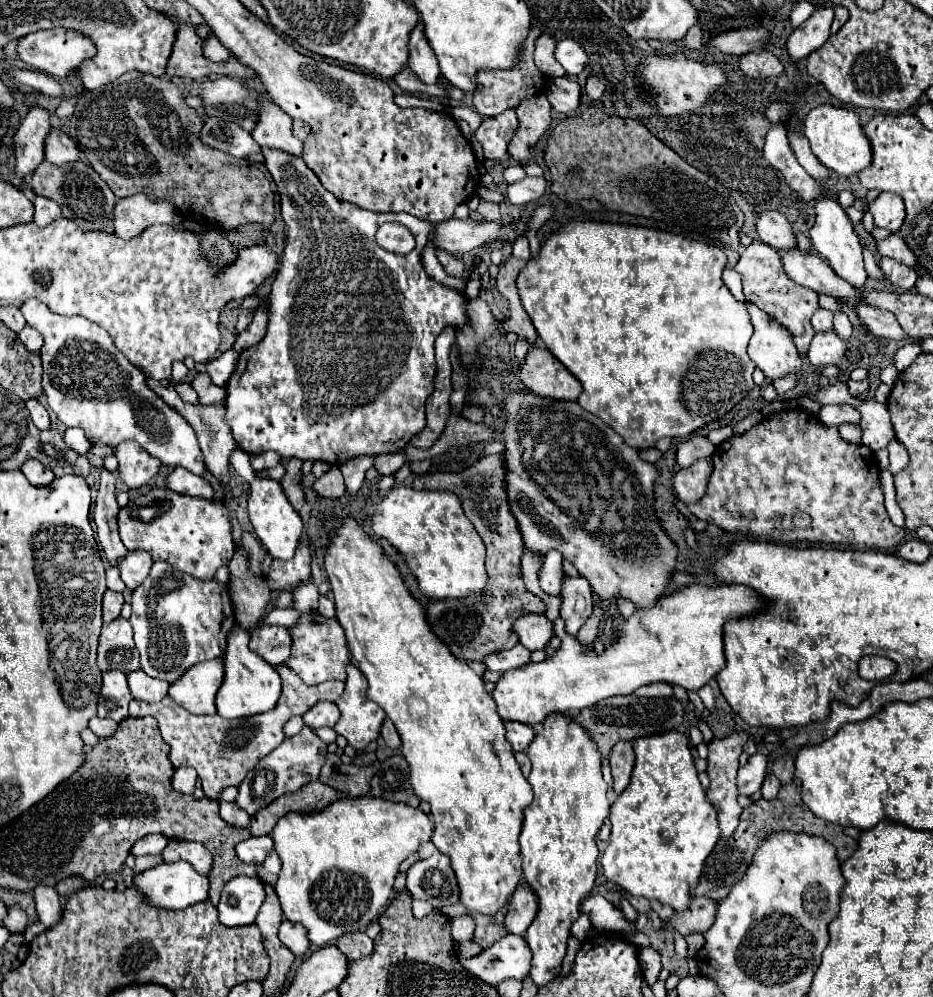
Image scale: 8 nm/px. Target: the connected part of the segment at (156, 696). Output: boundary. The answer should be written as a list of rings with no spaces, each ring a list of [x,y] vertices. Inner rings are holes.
[[[138,670],[138,672],[128,674],[128,688],[130,688],[134,700],[160,702],[168,694],[170,684],[164,680],[150,678],[148,674],[144,674],[144,670]]]

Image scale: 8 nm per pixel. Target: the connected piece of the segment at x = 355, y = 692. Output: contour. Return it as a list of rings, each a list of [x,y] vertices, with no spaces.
[[[352,664],[346,666],[346,672],[346,688],[336,702],[336,706],[340,708],[340,720],[336,722],[334,730],[344,736],[352,748],[362,750],[380,736],[380,726],[386,714],[380,706],[366,698],[368,684],[364,674]]]

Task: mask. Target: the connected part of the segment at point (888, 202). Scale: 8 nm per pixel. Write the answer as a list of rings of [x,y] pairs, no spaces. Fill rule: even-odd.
[[[882,192],[870,206],[868,210],[872,212],[874,216],[874,224],[880,226],[880,228],[888,228],[892,232],[898,232],[902,222],[904,222],[904,216],[906,216],[906,210],[904,210],[904,202],[898,194],[892,194],[892,192]]]

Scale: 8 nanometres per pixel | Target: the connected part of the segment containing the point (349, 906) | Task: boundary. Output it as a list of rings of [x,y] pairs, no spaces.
[[[362,796],[352,800],[336,800],[320,812],[290,812],[278,820],[272,836],[274,848],[282,860],[282,870],[274,890],[280,900],[284,918],[308,928],[310,942],[322,948],[330,942],[336,942],[344,934],[364,932],[368,924],[372,924],[384,912],[392,896],[392,886],[400,864],[412,852],[416,852],[422,842],[430,840],[432,822],[420,808]]]

